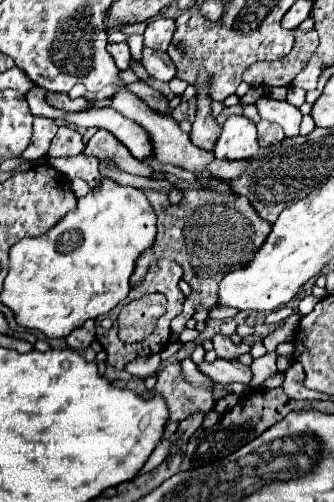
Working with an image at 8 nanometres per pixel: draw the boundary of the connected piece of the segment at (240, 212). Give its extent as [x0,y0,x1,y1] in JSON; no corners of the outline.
[131,188,271,336]

